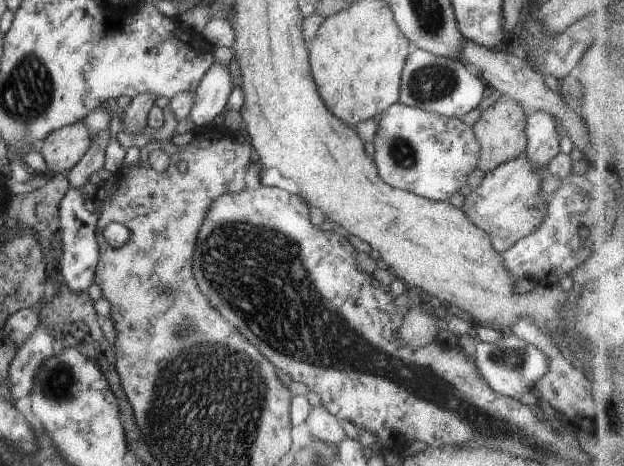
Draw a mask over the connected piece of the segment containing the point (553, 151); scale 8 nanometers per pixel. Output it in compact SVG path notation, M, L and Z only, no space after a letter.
M530 111L526 117L527 144L523 155L533 168L545 169L548 162L560 153L562 132L546 111Z

